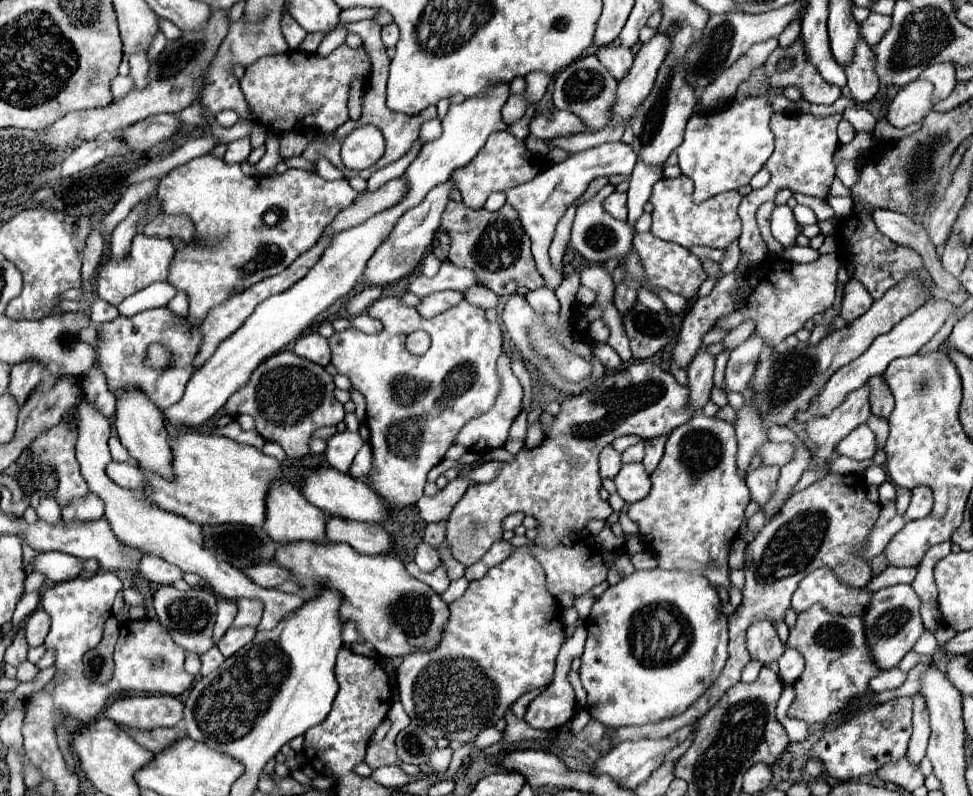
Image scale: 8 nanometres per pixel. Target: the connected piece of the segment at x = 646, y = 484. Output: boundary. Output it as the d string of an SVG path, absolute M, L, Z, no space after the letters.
M628 463L622 465L620 473L614 479L618 495L626 503L636 503L642 501L650 493L650 479L648 473L644 471L642 463Z

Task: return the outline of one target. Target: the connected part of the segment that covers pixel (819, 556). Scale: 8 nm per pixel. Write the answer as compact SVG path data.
M828 473L826 477L814 481L810 487L794 493L786 505L782 507L782 511L758 533L758 537L746 547L746 563L742 567L744 575L746 575L746 585L742 589L742 603L740 607L734 611L732 617L728 617L728 625L730 625L730 645L728 645L728 663L722 671L722 675L714 681L714 685L692 705L688 707L682 715L678 717L672 717L672 719L666 719L666 721L660 721L656 725L644 725L644 727L620 727L620 729L614 729L610 733L610 745L618 745L622 741L628 741L628 739L644 739L644 737L668 737L670 733L674 733L676 729L684 727L684 725L690 725L694 721L698 721L700 717L706 715L708 709L712 709L712 705L716 705L722 695L726 693L726 689L734 687L738 681L740 681L740 673L744 666L751 661L750 654L746 648L746 633L748 627L752 625L752 621L756 619L762 619L762 617L768 617L770 621L784 621L786 617L786 611L790 609L790 597L792 593L796 591L800 579L804 579L808 575L808 571L814 571L822 565L830 567L836 571L836 577L848 585L848 587L864 587L868 581L870 581L870 573L868 573L868 563L866 561L860 561L858 555L856 555L856 549L862 545L862 541L866 539L866 535L870 533L874 521L877 521L880 514L880 505L878 503L872 503L866 493L864 493L864 479L860 479L858 475L832 475Z

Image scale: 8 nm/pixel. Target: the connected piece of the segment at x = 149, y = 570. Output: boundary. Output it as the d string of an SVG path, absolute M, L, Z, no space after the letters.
M144 555L140 561L140 575L152 583L158 585L172 585L174 581L182 579L182 571L176 569L176 565L170 565L162 559Z

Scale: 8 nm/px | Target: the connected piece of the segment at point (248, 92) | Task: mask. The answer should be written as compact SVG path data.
M340 45L328 57L306 55L298 51L288 51L284 55L262 57L248 65L244 77L240 79L240 89L252 107L256 121L262 123L264 129L270 125L278 125L282 119L286 131L302 131L302 129L320 129L334 131L338 125L348 121L348 85L354 77L366 77L370 71L370 57L364 47L350 49Z

